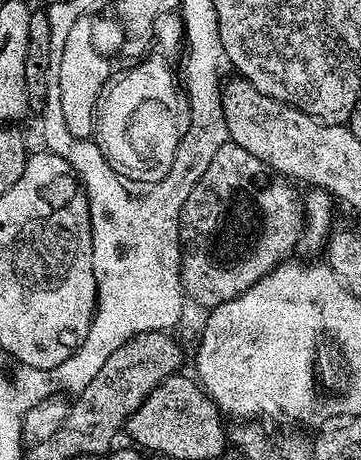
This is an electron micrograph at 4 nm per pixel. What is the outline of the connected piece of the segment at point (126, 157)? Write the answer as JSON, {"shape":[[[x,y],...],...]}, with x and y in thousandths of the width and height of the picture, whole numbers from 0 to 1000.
{"shape":[[[416,115],[393,124],[360,152],[338,161],[316,159],[291,183],[280,200],[280,215],[269,220],[263,250],[263,307],[291,346],[302,350],[321,378],[338,389],[368,396],[402,396],[421,400],[446,396],[463,374],[485,357],[485,330],[507,304],[507,296],[524,276],[524,217],[507,202],[504,189],[479,172],[479,152],[454,115]]]}

